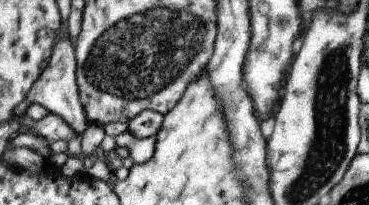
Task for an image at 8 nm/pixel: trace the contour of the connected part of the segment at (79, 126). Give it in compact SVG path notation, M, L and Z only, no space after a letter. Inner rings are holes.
M60 23L48 63L36 78L36 81L32 83L32 87L30 87L30 91L26 93L24 101L19 103L19 108L25 109L31 103L38 103L38 105L44 107L46 111L53 113L56 117L61 117L62 121L66 123L70 129L74 129L74 133L76 133L78 137L81 137L83 131L89 126L89 123L86 121L86 116L84 115L78 95L75 69L76 61L73 44L72 41L68 39L67 29Z

